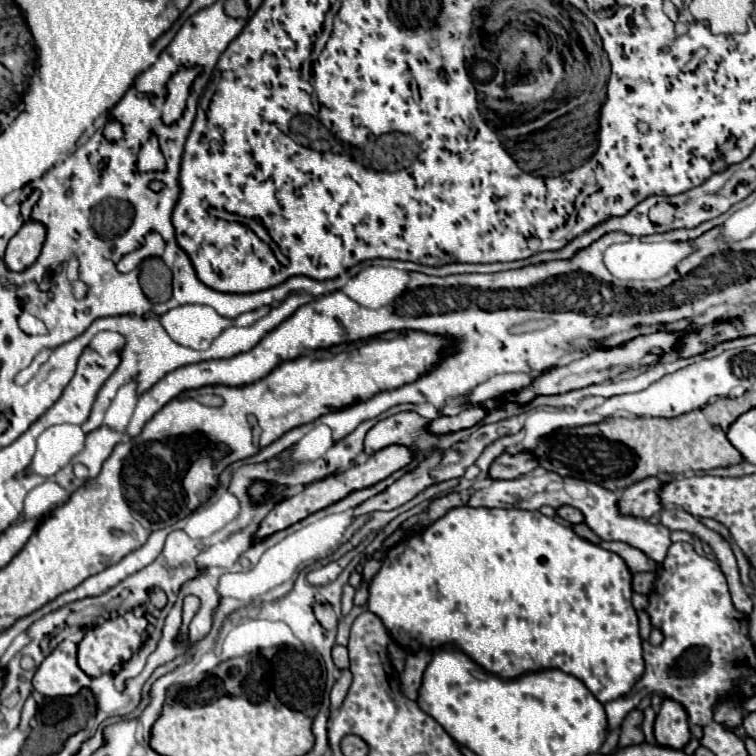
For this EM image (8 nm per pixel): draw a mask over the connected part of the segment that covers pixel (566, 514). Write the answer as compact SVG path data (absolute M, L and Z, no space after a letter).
M563 506L563 508L557 510L557 514L559 514L563 520L571 522L571 524L583 524L583 522L585 522L585 518L581 516L581 512L577 512L577 508L573 508L573 506Z

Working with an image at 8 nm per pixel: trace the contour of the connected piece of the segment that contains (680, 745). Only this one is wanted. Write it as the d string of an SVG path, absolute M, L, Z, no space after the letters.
M663 700L663 706L655 718L653 732L659 746L683 750L691 738L683 706L673 700Z

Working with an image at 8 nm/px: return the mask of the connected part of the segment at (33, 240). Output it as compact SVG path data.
M25 222L21 226L21 230L9 240L9 246L5 250L5 266L11 272L23 272L25 268L29 268L43 246L45 240L45 228L39 222Z

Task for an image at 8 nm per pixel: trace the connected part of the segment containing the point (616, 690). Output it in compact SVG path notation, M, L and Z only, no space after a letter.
M459 506L449 510L443 518L427 526L423 532L409 536L407 540L401 540L393 548L389 548L383 556L383 566L375 574L375 578L369 582L369 600L367 610L379 616L379 620L385 624L385 628L391 632L391 638L401 644L399 648L405 654L417 654L421 650L437 650L445 644L455 644L461 652L465 652L473 662L477 662L481 668L491 672L493 676L501 676L505 680L513 680L525 672L535 670L549 670L559 668L575 678L579 678L599 702L611 702L627 694L633 684L641 678L645 670L643 662L643 650L641 650L641 636L639 636L639 622L635 608L631 606L631 572L627 564L615 554L609 552L597 544L591 544L577 536L569 526L559 524L553 518L543 516L541 512L533 510L519 510L519 508L471 508L471 506Z

